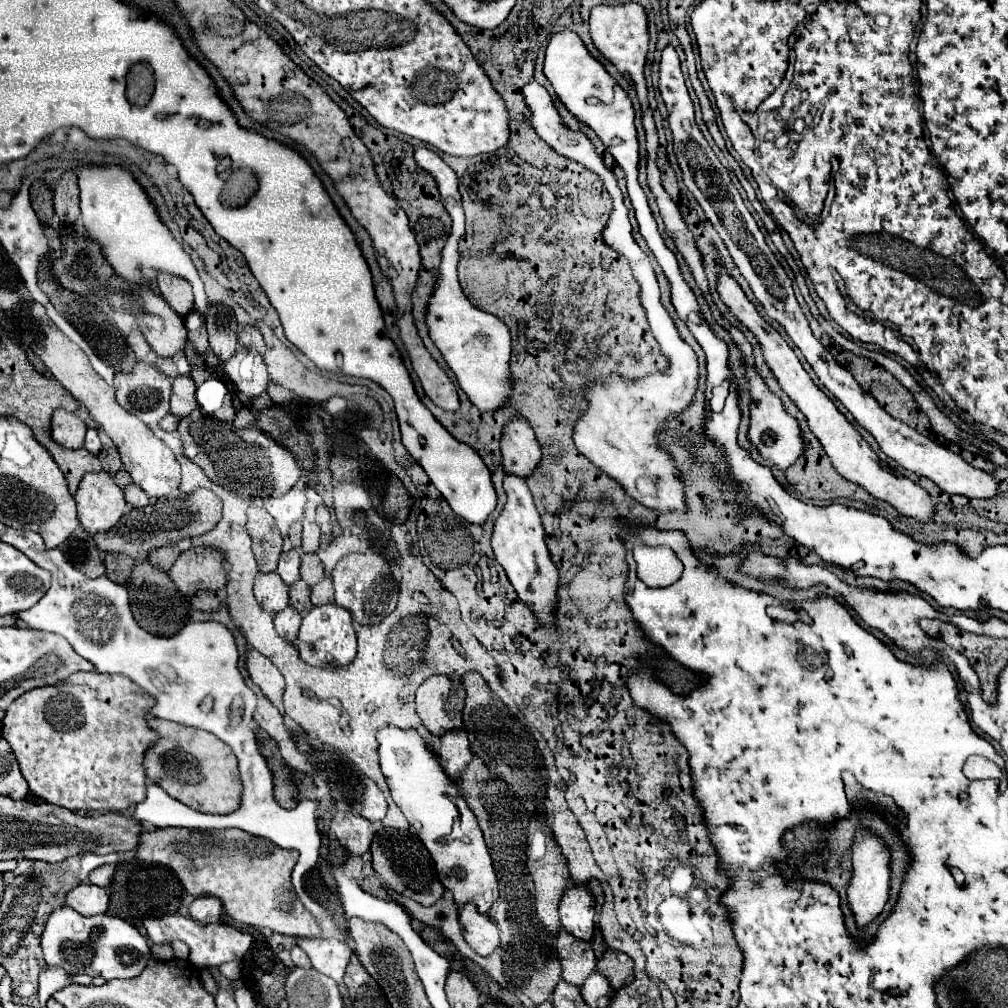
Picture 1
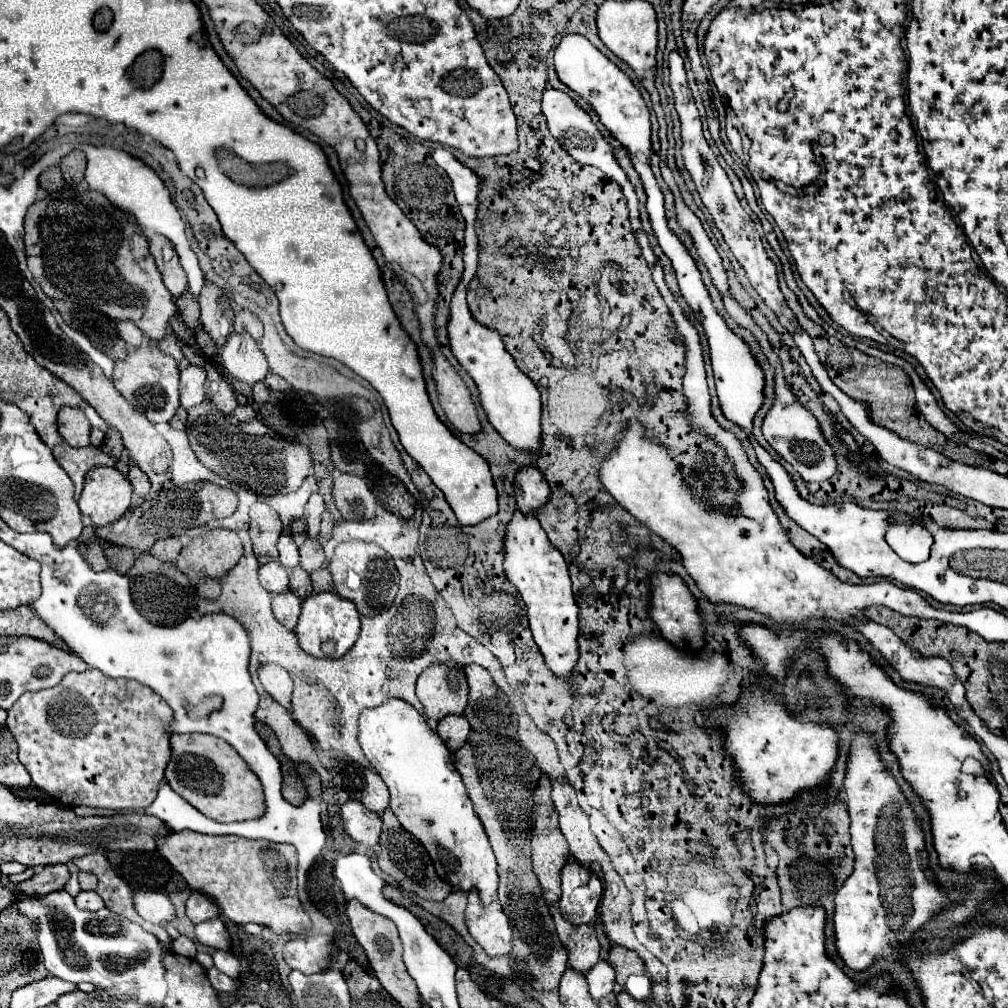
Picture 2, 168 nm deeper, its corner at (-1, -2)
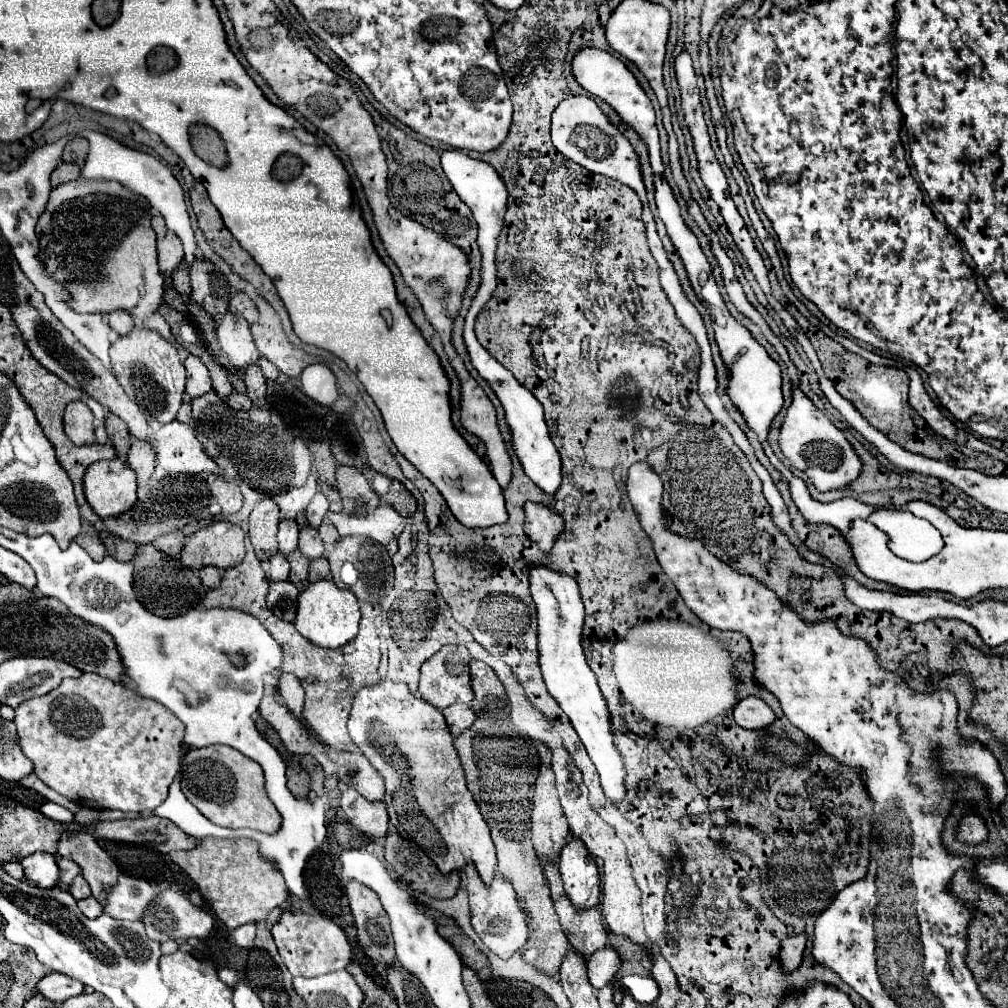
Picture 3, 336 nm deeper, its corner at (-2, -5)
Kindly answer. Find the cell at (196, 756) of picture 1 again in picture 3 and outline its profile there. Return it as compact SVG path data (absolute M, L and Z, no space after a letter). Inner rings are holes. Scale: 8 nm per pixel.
M209 745L189 749L181 763L181 791L213 823L221 827L251 827L263 833L279 829L279 811L263 787L263 769L233 747Z

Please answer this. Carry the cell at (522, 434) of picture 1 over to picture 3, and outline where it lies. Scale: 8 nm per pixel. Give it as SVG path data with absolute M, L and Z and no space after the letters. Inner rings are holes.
M535 501L525 503L525 533L541 551L549 551L561 531L563 519L553 507Z

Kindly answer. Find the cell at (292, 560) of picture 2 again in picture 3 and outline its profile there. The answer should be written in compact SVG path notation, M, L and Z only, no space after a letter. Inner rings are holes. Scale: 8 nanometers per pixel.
M283 519L279 523L279 533L277 533L277 541L279 541L279 551L283 555L289 555L297 549L297 537L299 537L299 529L295 521L287 521Z

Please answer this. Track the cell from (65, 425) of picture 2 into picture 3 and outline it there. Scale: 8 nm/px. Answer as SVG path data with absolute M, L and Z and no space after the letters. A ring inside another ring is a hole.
M73 401L67 405L65 415L65 435L77 445L93 445L95 443L95 425L93 425L93 413L83 401Z

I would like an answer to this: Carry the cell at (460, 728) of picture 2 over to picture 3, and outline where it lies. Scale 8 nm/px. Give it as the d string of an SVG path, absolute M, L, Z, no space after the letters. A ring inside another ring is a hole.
M451 705L451 707L443 709L443 717L445 717L447 727L453 737L459 737L477 719L475 713L471 711L471 707L467 707L467 705Z

